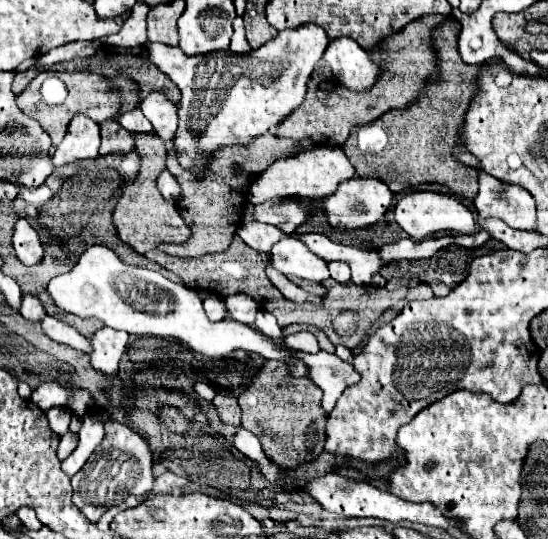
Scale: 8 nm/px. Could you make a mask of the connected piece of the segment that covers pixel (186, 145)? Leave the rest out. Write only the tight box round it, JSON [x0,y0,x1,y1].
[147,23,329,177]

